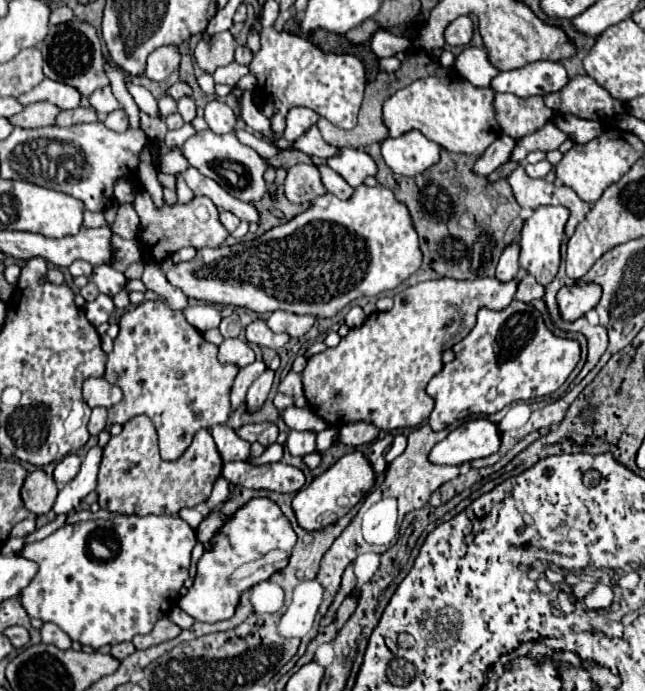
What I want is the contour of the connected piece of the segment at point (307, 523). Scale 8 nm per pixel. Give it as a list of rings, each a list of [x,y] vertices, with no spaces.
[[[352,451],[344,457],[340,457],[328,471],[324,471],[308,487],[302,487],[296,493],[296,497],[292,501],[292,509],[296,513],[300,527],[304,527],[306,531],[316,531],[316,529],[324,529],[330,523],[336,523],[360,499],[364,499],[370,493],[374,483],[376,483],[376,473],[374,473],[370,461],[364,457],[364,453]]]

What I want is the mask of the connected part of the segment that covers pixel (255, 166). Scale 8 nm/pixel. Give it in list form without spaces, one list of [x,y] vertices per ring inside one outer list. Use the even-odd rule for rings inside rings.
[[[198,131],[182,145],[182,151],[192,167],[196,167],[202,175],[214,179],[220,187],[224,187],[232,197],[240,201],[260,201],[268,193],[268,185],[264,181],[264,173],[268,169],[266,159],[262,159],[254,149],[242,145],[234,133],[218,135],[214,131]]]

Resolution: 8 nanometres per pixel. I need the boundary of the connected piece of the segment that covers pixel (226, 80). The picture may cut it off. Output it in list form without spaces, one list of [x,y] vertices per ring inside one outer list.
[[[234,61],[234,63],[226,65],[226,67],[218,67],[214,71],[214,81],[224,83],[228,87],[234,87],[240,81],[240,77],[244,77],[244,75],[248,75],[248,67]]]

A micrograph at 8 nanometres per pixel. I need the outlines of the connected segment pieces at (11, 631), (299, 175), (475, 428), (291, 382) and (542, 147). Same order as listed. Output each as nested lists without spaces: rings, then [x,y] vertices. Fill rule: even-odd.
[[[20,625],[8,627],[8,629],[4,631],[4,635],[10,639],[10,643],[12,643],[14,647],[26,647],[28,641],[30,641],[30,633],[28,633],[28,629],[24,629],[24,627],[20,627]]]
[[[294,165],[288,169],[284,181],[284,195],[292,203],[308,203],[320,195],[326,195],[326,187],[322,185],[322,177],[316,165]]]
[[[468,419],[434,445],[430,461],[436,465],[462,465],[496,453],[500,445],[502,439],[496,423],[488,419]]]
[[[290,371],[278,385],[278,391],[292,397],[294,399],[294,407],[306,407],[308,401],[304,397],[304,389],[302,389],[302,377],[294,371]]]
[[[546,123],[540,131],[534,131],[532,135],[516,139],[516,147],[512,151],[512,161],[524,161],[530,151],[554,151],[560,147],[562,141],[566,141],[568,135],[562,133],[554,123]]]

